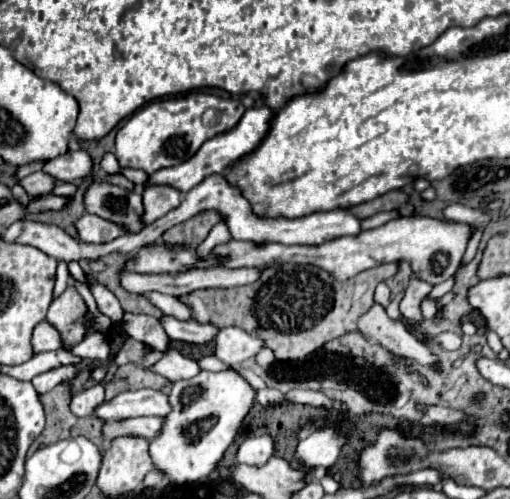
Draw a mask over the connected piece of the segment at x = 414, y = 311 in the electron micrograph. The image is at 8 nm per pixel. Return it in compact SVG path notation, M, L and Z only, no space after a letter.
M414 274L410 278L410 286L400 302L400 314L406 318L406 320L412 320L416 324L420 324L424 318L422 318L422 312L420 312L420 294L428 294L432 290L430 284L422 284L422 280L414 280Z

